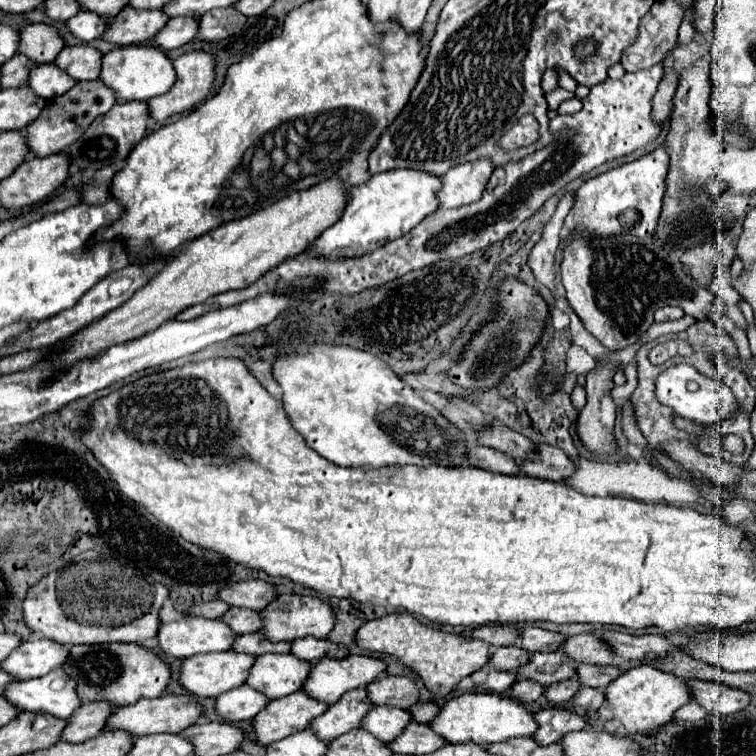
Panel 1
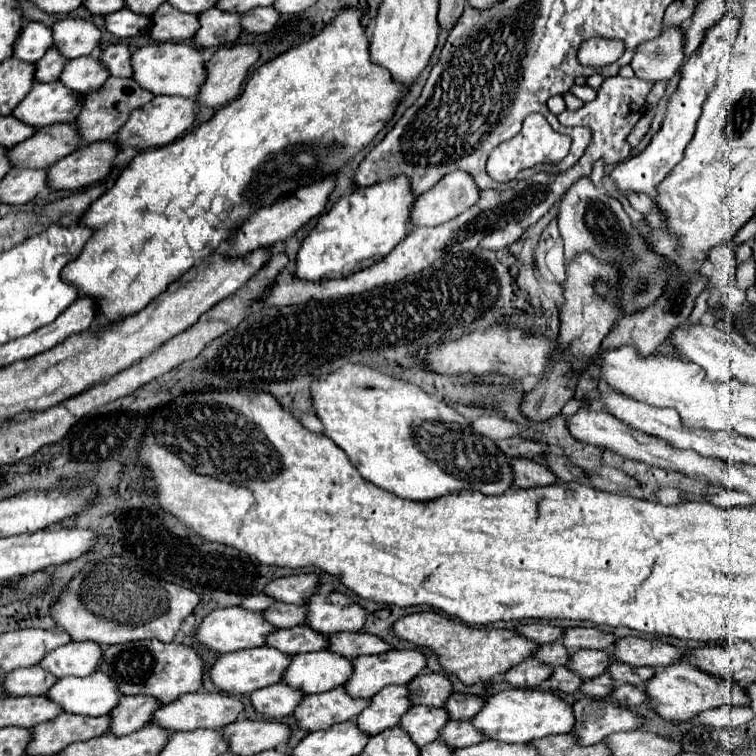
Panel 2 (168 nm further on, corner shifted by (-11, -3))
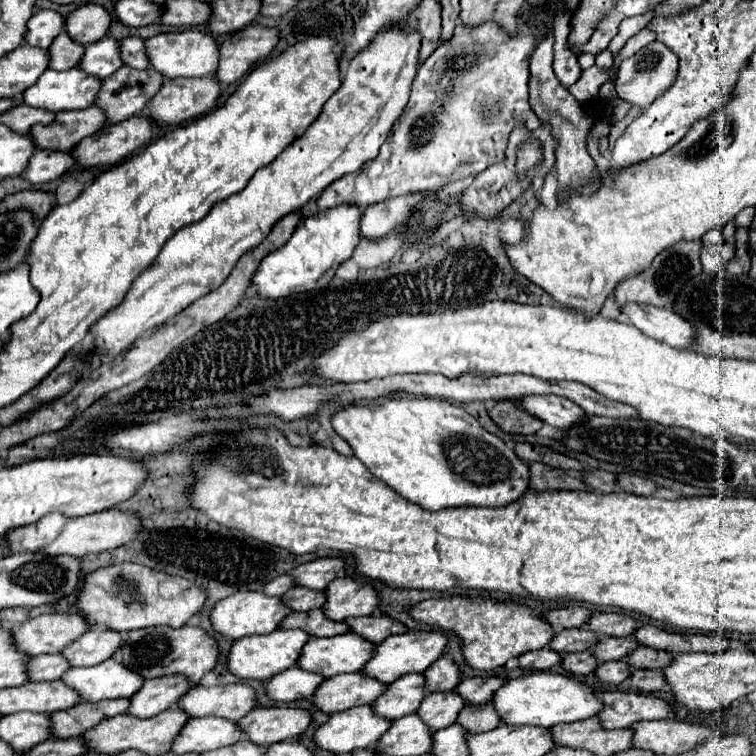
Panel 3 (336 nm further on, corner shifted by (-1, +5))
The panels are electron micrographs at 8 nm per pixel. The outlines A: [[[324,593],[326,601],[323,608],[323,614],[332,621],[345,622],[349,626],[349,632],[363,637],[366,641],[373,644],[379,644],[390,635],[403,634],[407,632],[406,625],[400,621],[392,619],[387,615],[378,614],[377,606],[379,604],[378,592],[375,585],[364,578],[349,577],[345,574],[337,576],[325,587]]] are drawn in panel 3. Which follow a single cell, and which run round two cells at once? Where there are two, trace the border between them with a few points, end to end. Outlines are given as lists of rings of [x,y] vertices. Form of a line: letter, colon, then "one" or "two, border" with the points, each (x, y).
A: two, border (376, 613), (347, 617), (343, 621)

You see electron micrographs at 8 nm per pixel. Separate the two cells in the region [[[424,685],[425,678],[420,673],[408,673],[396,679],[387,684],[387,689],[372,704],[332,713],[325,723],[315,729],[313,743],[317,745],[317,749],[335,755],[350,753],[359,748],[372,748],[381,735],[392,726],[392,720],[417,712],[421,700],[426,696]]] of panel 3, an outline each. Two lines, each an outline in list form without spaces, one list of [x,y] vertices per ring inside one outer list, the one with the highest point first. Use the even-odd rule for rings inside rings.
[[[408,673],[396,679],[373,701],[373,712],[390,720],[416,713],[426,696],[424,685],[425,678],[420,673]]]
[[[371,704],[361,705],[332,713],[315,729],[312,739],[317,749],[340,755],[359,748],[372,748],[390,726],[392,720],[377,716]]]

